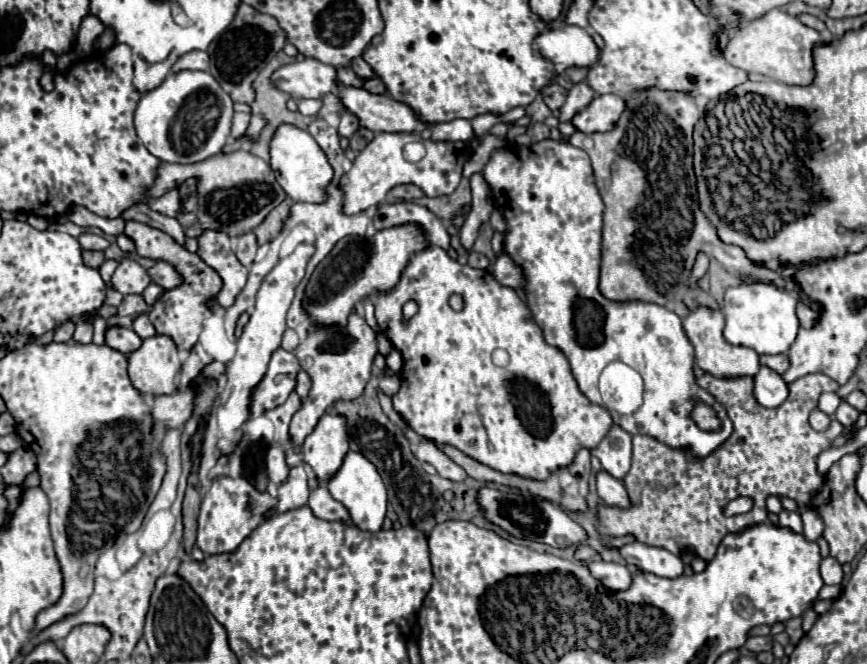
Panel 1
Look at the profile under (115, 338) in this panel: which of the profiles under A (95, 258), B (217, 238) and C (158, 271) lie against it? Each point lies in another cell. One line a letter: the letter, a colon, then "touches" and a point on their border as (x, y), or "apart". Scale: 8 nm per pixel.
A: apart
B: apart
C: apart

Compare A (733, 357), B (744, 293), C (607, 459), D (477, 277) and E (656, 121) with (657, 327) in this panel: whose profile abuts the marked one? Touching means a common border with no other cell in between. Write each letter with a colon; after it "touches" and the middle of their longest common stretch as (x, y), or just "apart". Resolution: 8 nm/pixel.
A: touches (688, 341)
B: apart
C: touches (623, 429)
D: touches (564, 355)
E: touches (601, 233)

